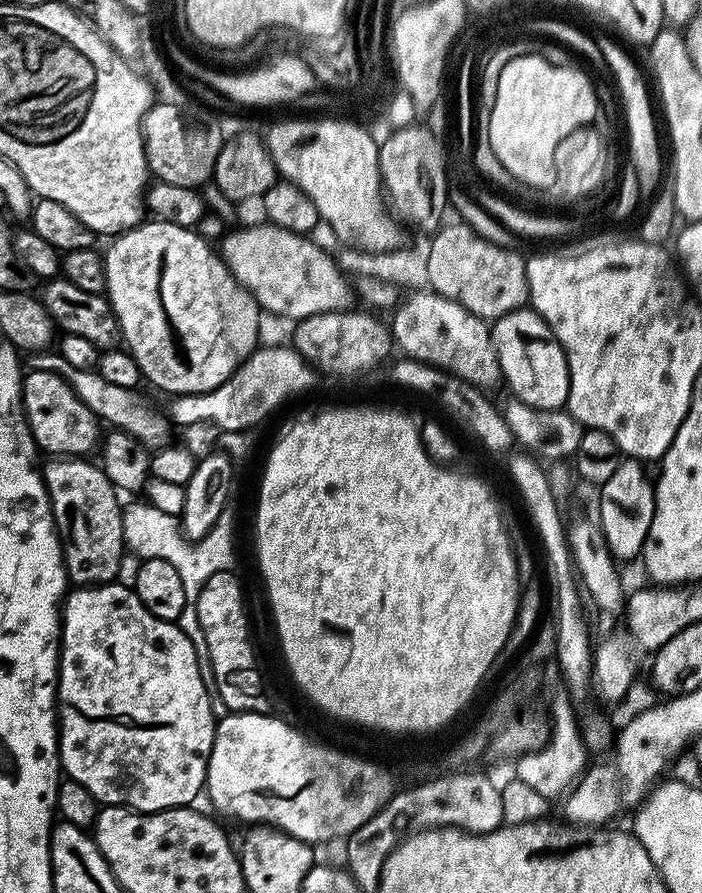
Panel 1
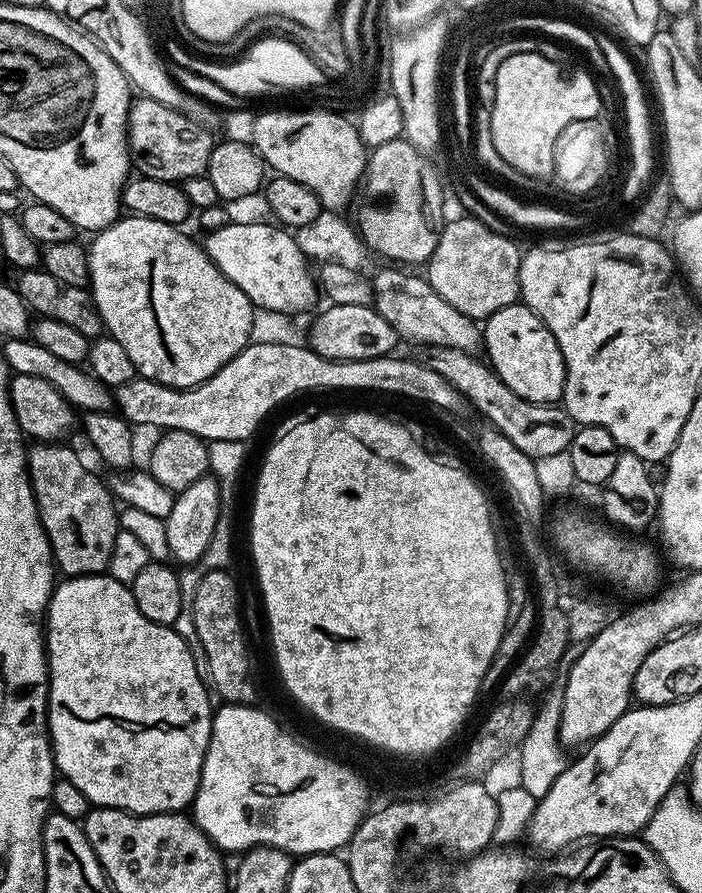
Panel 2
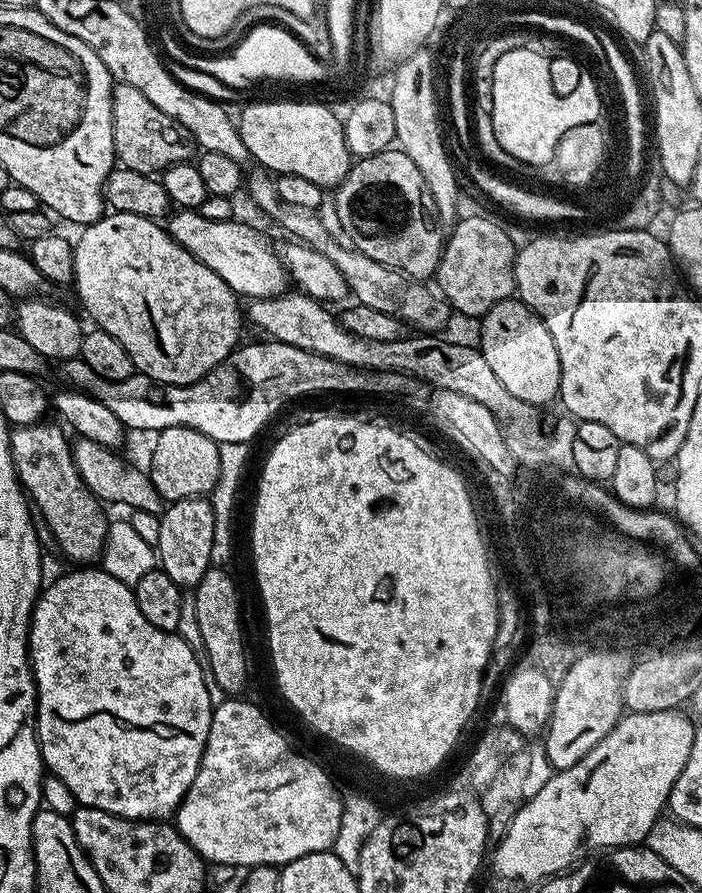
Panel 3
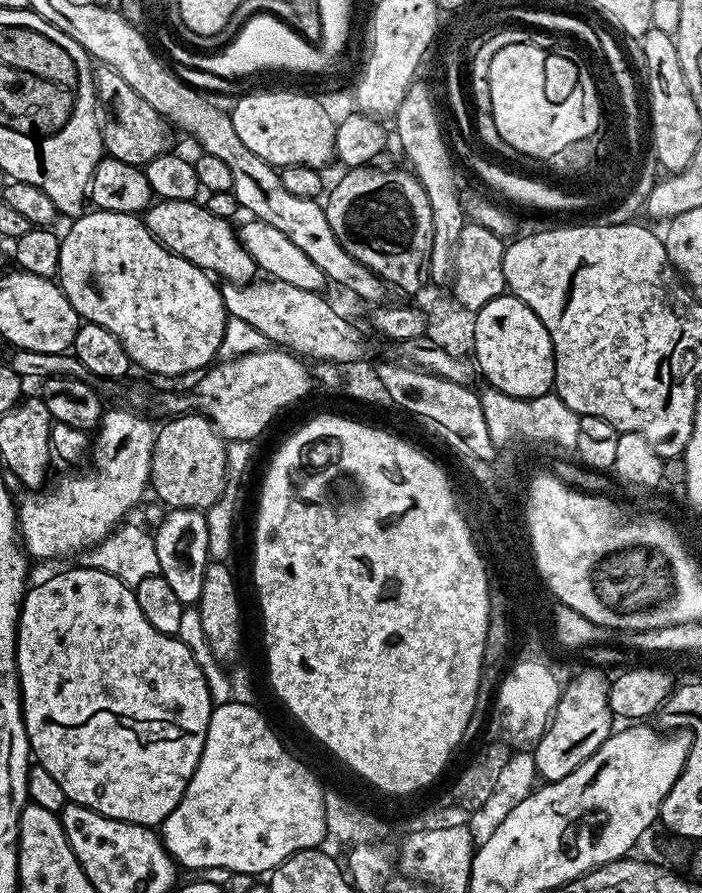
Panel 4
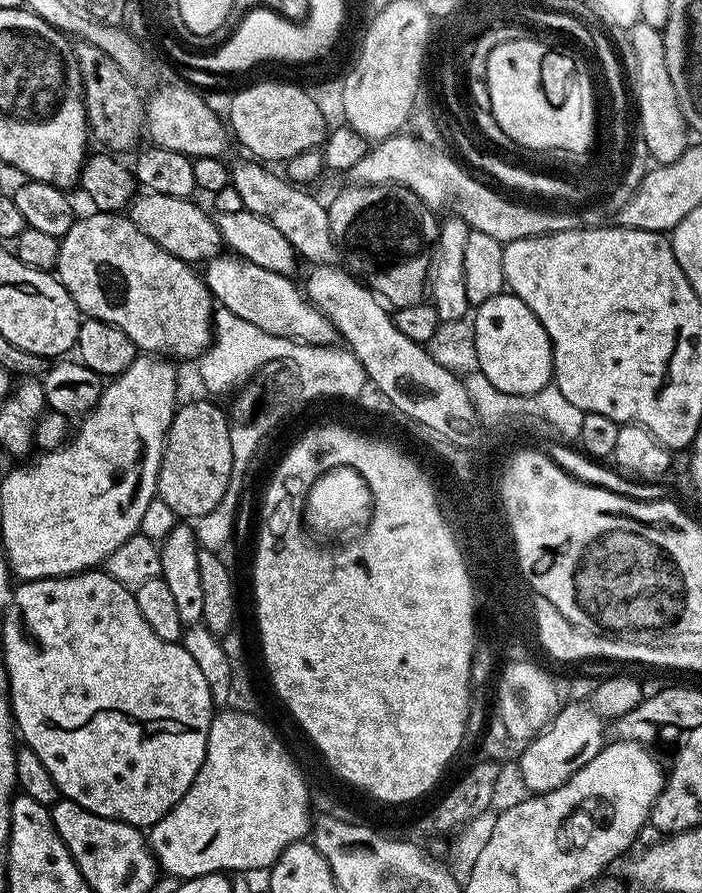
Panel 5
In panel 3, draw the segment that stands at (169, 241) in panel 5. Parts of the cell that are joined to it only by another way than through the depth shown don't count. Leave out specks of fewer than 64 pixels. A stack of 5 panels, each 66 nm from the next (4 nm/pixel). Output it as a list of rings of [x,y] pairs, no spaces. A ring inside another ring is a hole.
[[[176,210],[167,217],[168,235],[183,246],[198,262],[210,266],[226,286],[230,286],[237,297],[261,300],[272,296],[283,296],[289,291],[290,279],[280,259],[279,251],[267,240],[263,231],[242,225],[234,219],[210,222],[196,210]]]

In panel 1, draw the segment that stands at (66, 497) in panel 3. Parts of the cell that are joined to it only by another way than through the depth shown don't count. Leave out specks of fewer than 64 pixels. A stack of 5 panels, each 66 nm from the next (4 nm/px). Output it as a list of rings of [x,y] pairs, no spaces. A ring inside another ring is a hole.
[[[52,458],[49,464],[43,465],[42,471],[44,473],[44,485],[48,491],[48,497],[52,500],[52,517],[56,523],[56,533],[60,536],[60,545],[64,551],[64,565],[68,571],[68,579],[76,586],[95,586],[98,584],[110,584],[117,579],[119,570],[119,563],[125,556],[126,547],[123,540],[123,514],[122,501],[120,502],[118,489],[115,484],[110,482],[110,478],[104,473],[103,467],[99,463],[91,464],[91,459],[88,458]]]

